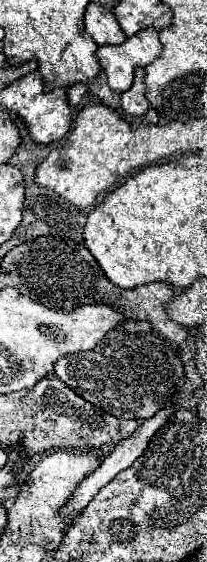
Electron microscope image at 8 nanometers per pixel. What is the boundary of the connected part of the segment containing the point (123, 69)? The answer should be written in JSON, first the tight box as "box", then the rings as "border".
{"box":[97,27,161,91],"border":[[[149,27],[129,37],[121,45],[107,45],[97,49],[101,69],[107,75],[107,83],[113,91],[127,91],[133,85],[133,73],[137,67],[147,67],[161,53],[159,33]]]}

